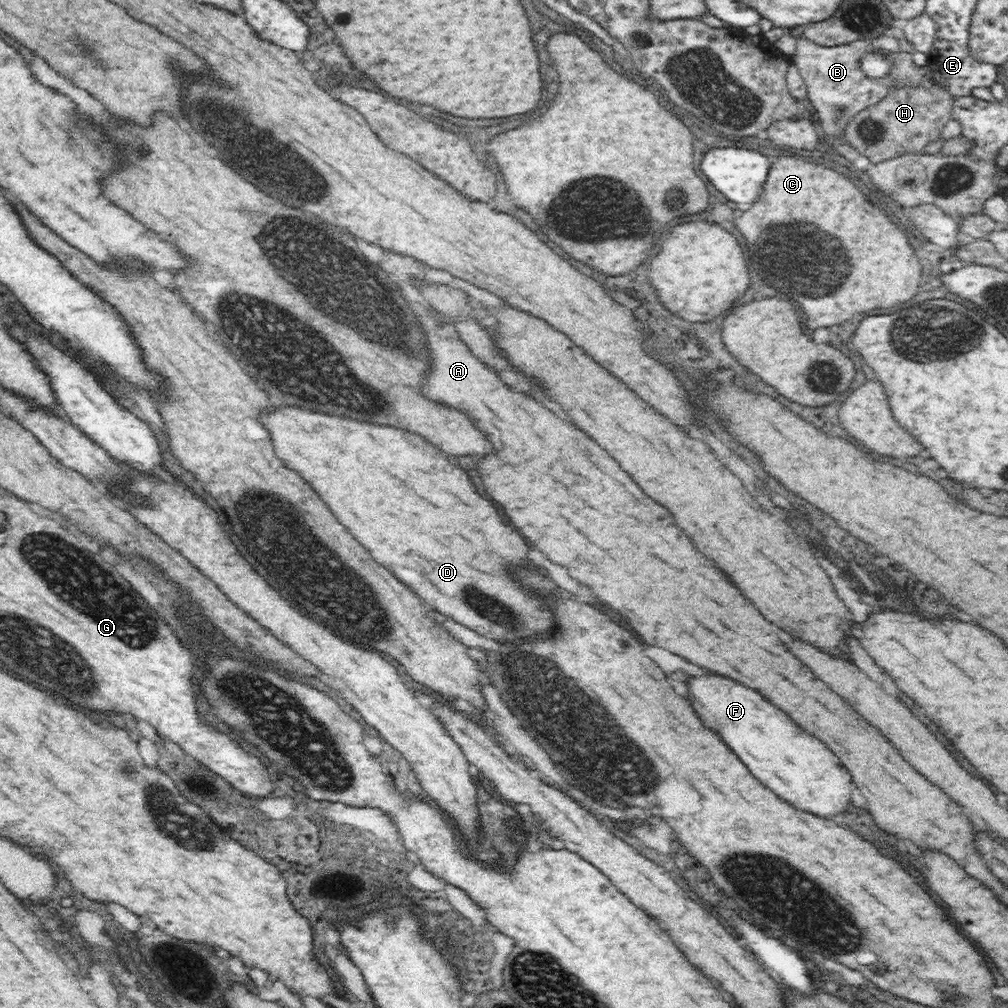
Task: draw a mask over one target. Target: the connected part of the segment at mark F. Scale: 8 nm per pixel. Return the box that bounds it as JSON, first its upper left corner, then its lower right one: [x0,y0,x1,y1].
[686,676,850,816]

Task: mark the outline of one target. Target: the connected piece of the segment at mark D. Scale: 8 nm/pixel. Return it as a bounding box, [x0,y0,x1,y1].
[258,404,552,640]

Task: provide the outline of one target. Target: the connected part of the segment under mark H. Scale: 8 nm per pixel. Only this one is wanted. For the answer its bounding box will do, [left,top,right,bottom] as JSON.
[842,82,954,164]

